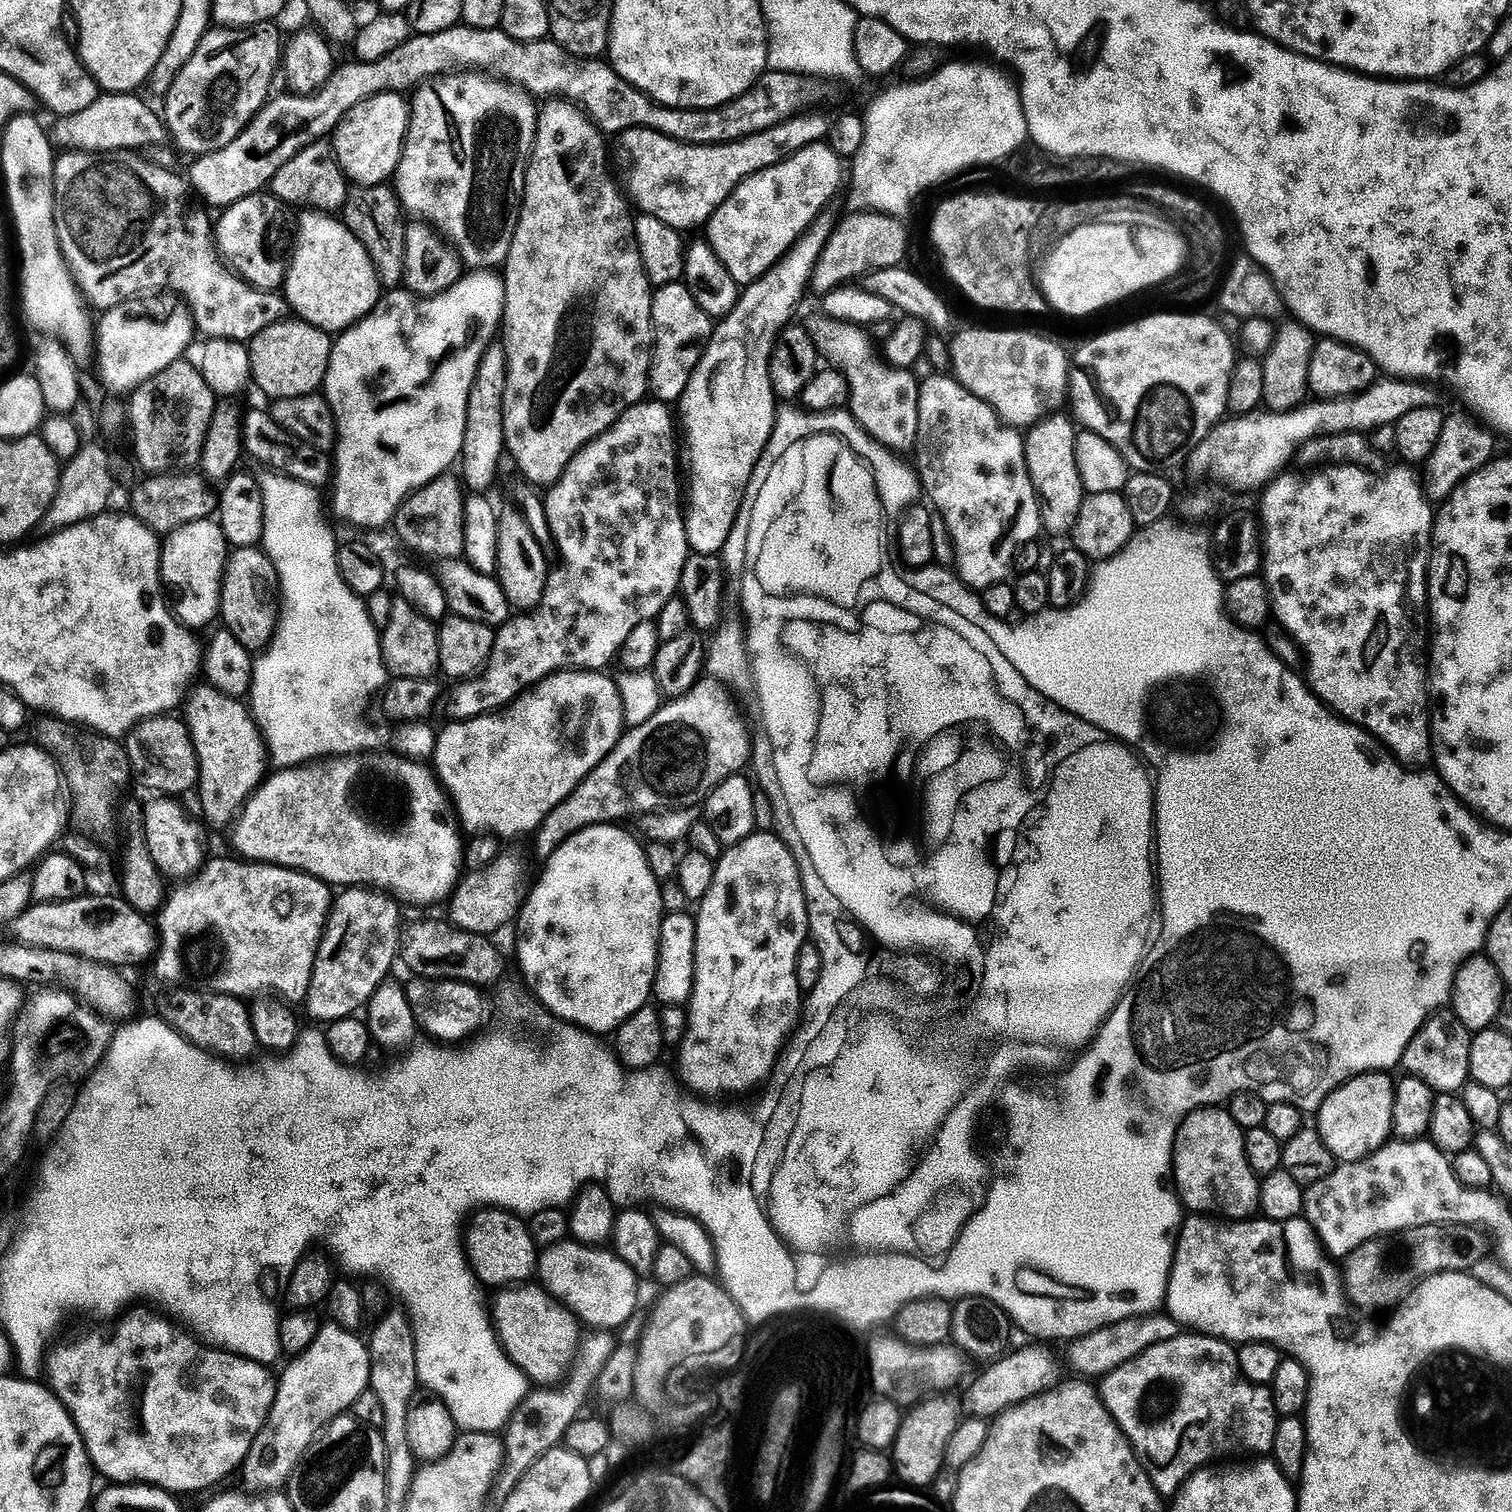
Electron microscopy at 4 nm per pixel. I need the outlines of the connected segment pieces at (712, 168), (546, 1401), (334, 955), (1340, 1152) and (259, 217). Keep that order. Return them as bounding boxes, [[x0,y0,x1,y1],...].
[[618,128,775,230],[499,1330,618,1490],[306,886,402,1022],[1314,1072,1396,1164],[214,194,290,292]]

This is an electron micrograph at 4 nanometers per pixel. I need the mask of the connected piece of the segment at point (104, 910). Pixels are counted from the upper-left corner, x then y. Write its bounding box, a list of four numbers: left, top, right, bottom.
[10,894,161,970]

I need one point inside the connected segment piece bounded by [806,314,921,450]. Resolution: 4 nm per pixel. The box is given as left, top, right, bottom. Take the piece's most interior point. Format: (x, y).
(884, 399)

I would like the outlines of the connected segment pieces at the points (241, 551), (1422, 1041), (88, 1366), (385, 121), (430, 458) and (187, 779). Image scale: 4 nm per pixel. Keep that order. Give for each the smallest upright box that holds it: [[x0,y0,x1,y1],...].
[[219,547,280,654],[1399,1010,1473,1094],[46,1318,277,1494],[330,92,404,186],[322,270,504,528],[126,714,200,794]]

